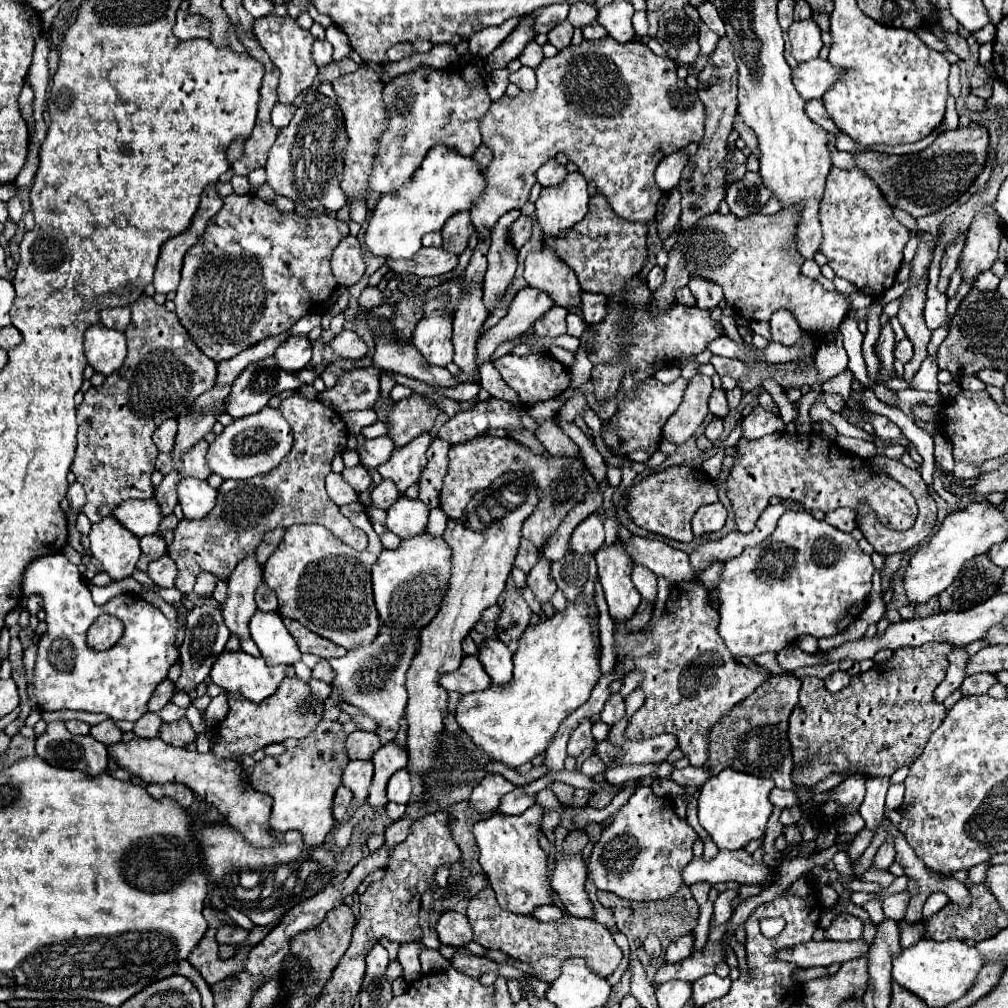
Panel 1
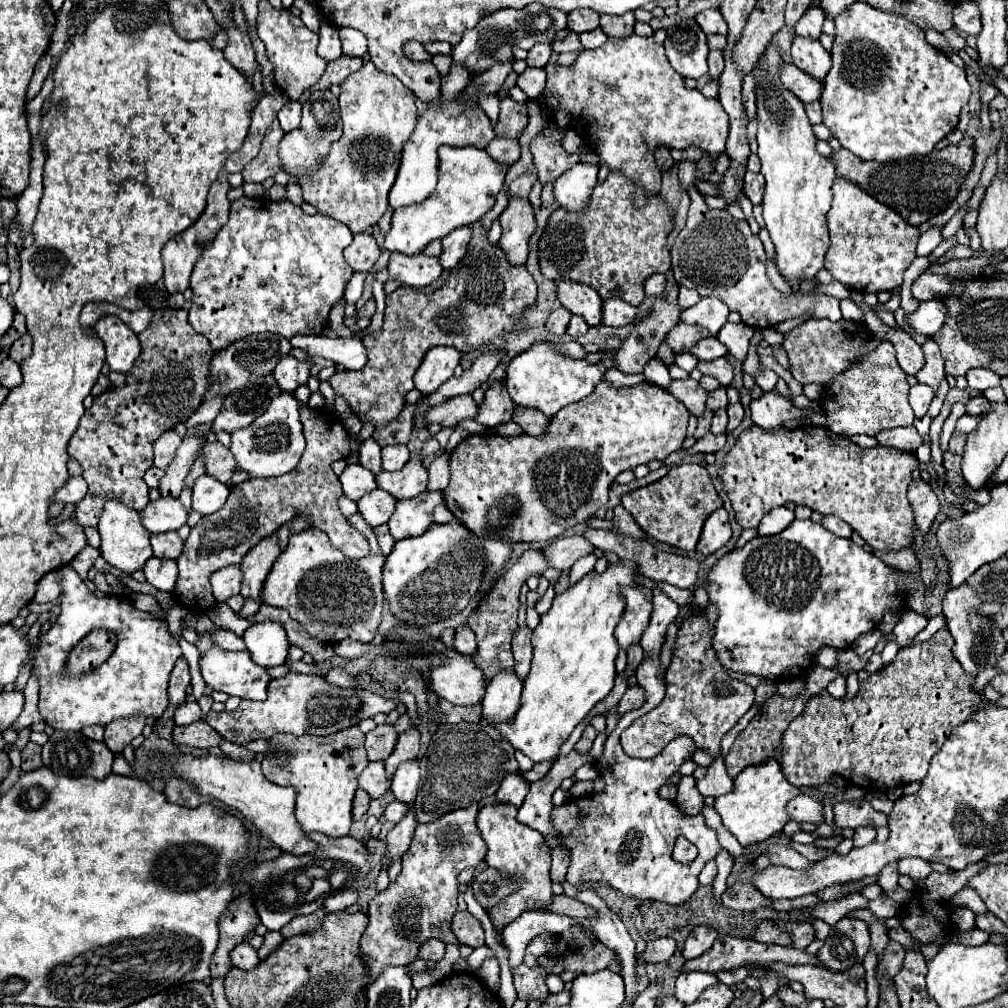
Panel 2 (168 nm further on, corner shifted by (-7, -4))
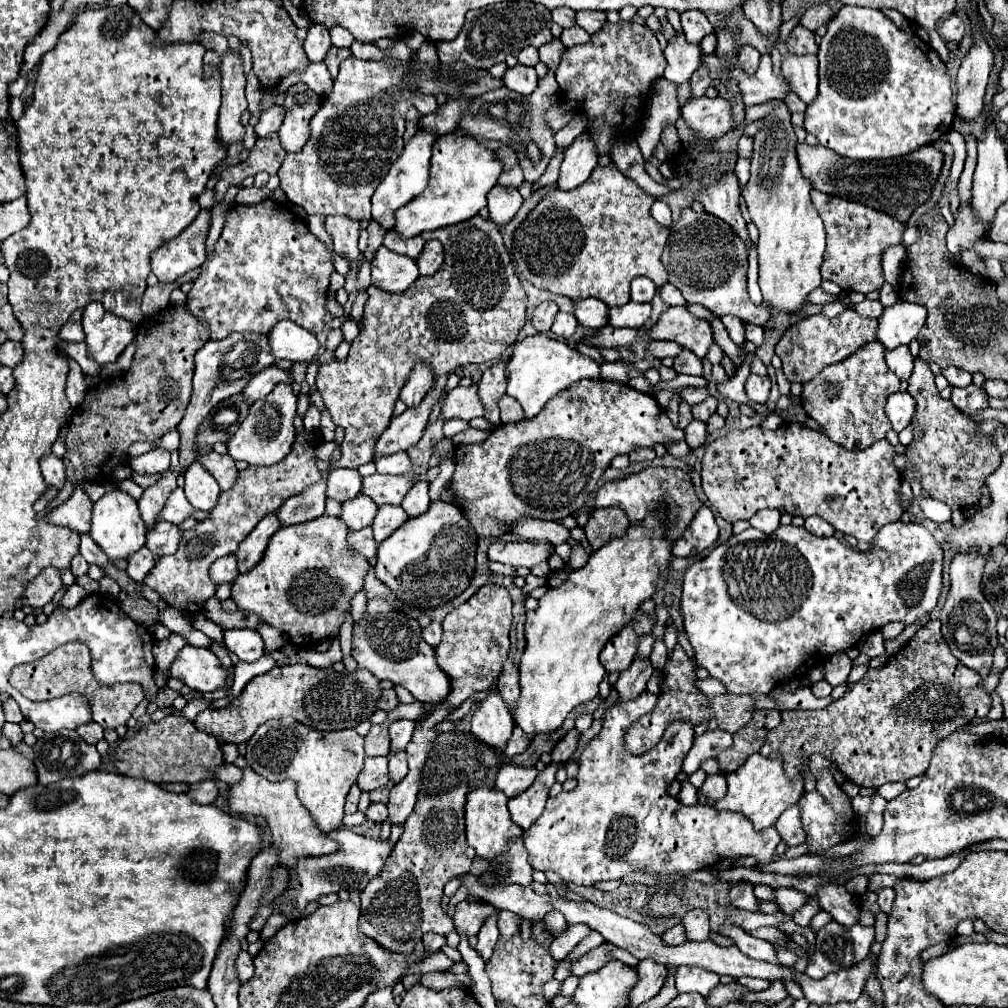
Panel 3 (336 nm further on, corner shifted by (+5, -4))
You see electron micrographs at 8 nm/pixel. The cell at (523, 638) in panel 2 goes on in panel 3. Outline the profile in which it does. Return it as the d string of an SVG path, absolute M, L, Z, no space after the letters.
M510 660L504 664L504 670L498 678L498 690L504 698L510 714L514 714L514 706L516 706L516 700L520 694L520 686L518 686L518 668Z

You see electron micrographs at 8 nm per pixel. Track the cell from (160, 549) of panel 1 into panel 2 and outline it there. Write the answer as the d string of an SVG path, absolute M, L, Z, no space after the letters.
M164 532L164 534L152 534L150 536L152 550L156 558L172 558L176 560L182 552L184 542L178 538L176 532Z

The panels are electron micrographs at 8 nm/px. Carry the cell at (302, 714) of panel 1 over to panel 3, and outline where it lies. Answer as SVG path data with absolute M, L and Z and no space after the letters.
M310 664L274 666L266 674L254 676L242 694L226 708L208 708L200 712L194 724L198 730L212 736L222 736L232 744L248 742L260 724L282 716L292 716L316 730L346 730L356 728L362 720L368 720L378 710L376 702L380 692L380 680L366 668L338 672L334 668L312 668Z

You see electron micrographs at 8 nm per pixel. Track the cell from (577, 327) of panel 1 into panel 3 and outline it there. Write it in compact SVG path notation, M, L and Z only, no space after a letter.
M558 312L556 318L554 318L554 324L552 324L552 332L554 332L556 336L570 338L570 336L574 334L576 326L578 326L578 320L576 320L572 314L568 314L568 312Z

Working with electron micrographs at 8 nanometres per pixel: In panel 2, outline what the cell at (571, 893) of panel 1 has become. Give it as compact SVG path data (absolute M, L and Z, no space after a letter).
M592 888L578 892L576 900L590 906L596 912L596 916L588 918L592 922L592 930L600 938L602 944L606 944L608 948L612 948L618 954L620 966L622 966L622 978L626 982L626 996L632 996L636 992L634 940L630 938L630 934L624 928L624 924L620 922L620 918L606 906L606 902L602 902L602 898Z

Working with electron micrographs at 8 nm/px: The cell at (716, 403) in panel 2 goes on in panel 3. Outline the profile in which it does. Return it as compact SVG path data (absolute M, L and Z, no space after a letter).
M686 386L686 388L682 388L680 396L682 396L684 402L688 402L690 406L694 406L694 404L700 404L702 400L708 398L708 390L706 390L706 388L692 388L692 386Z

